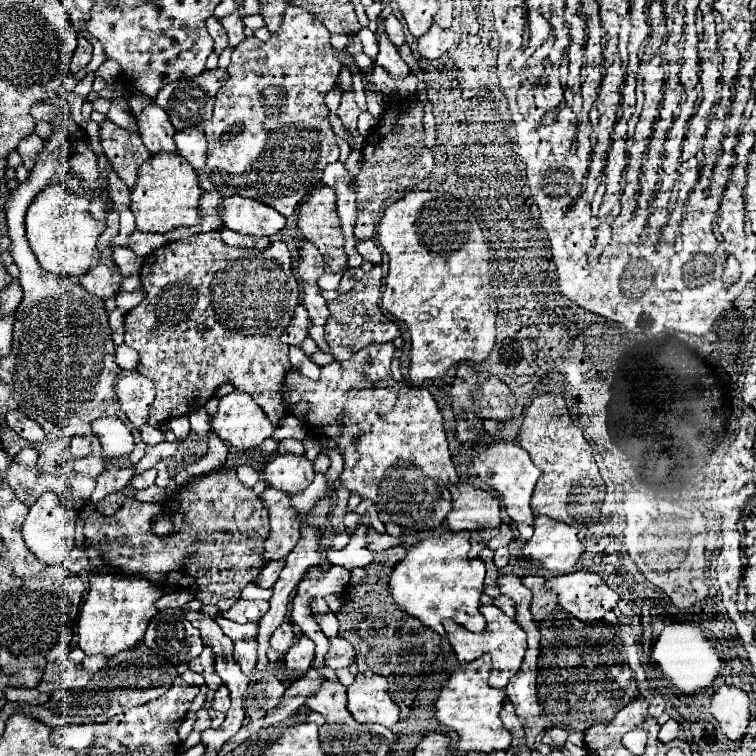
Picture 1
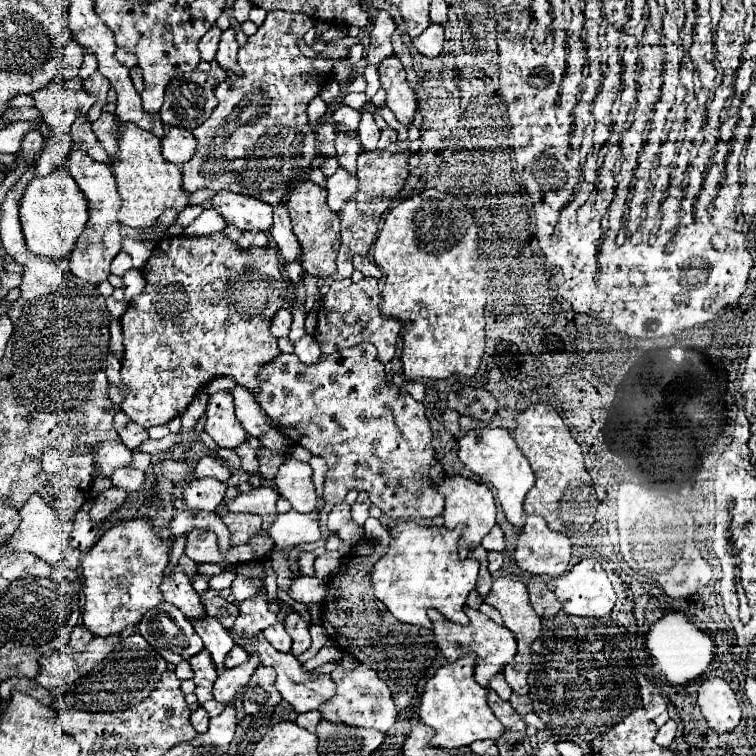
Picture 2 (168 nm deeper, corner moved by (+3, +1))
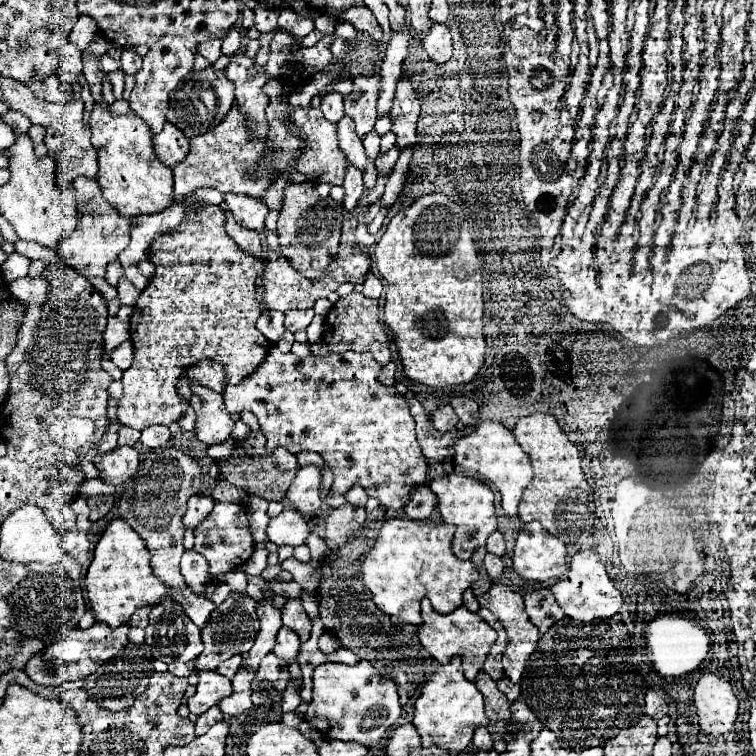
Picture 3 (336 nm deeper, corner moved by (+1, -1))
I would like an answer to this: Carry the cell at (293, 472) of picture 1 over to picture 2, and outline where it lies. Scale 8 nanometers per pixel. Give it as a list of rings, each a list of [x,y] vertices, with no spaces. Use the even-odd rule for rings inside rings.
[[[285,460],[273,478],[277,492],[291,502],[297,512],[313,512],[317,494],[311,482],[311,466],[299,460]]]

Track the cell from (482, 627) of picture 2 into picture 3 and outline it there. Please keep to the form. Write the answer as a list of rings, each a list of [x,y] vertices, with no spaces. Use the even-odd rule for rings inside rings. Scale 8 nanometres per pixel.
[[[423,598],[421,600],[421,616],[423,622],[419,624],[419,642],[423,648],[427,648],[427,652],[439,662],[439,664],[449,664],[451,656],[461,656],[463,658],[463,674],[467,680],[475,680],[477,672],[481,672],[483,662],[489,654],[489,648],[495,644],[497,640],[497,632],[475,612],[469,612],[465,606],[457,608],[451,614],[437,614],[429,600]]]

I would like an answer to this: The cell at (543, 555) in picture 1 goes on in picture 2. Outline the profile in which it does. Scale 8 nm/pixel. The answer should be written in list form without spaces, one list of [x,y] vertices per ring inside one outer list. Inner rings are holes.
[[[527,516],[515,548],[515,562],[531,574],[559,576],[571,560],[569,536],[555,532],[541,516]]]

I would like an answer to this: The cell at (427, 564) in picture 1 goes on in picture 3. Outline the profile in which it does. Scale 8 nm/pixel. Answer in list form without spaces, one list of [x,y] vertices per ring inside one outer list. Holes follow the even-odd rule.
[[[387,518],[383,522],[371,552],[361,566],[361,580],[373,594],[373,602],[379,610],[417,626],[421,620],[419,602],[425,596],[439,614],[449,614],[463,604],[463,592],[479,578],[479,570],[473,562],[459,560],[451,552],[453,532],[455,526],[445,522],[431,524],[401,518]]]

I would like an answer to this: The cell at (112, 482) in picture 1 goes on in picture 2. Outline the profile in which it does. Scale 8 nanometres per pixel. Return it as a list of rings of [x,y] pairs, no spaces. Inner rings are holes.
[[[101,442],[93,446],[91,452],[93,452],[95,466],[99,470],[99,476],[105,476],[105,478],[111,478],[111,474],[117,468],[131,466],[131,458],[133,458],[133,452],[127,450],[123,442]]]

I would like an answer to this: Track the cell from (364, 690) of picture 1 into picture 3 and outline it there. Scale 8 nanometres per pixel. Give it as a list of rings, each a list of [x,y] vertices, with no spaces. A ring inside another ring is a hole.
[[[359,660],[355,666],[321,664],[313,672],[313,700],[307,708],[305,720],[325,738],[357,742],[373,748],[381,742],[385,730],[399,720],[397,686],[391,678],[383,678],[371,662]]]

